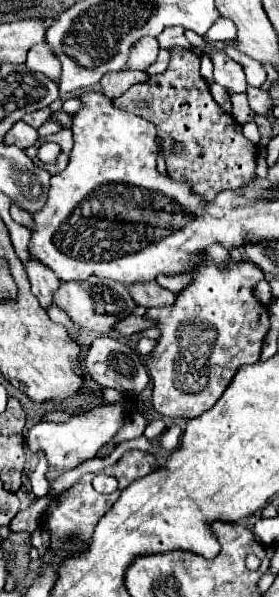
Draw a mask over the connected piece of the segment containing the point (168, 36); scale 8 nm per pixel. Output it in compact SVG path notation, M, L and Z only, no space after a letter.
M181 26L165 28L165 30L163 30L163 32L157 36L159 46L161 46L161 48L173 48L173 46L181 46L181 48L193 48L193 46L191 46L191 44L185 40L183 32L185 32L185 28L181 28Z

